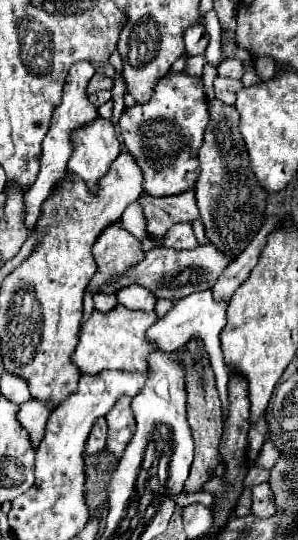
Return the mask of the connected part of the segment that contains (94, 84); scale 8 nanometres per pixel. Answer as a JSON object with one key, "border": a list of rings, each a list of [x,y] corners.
{"border":[[[95,74],[95,76],[91,78],[89,86],[87,86],[87,92],[93,94],[93,92],[97,92],[97,90],[111,90],[111,88],[113,88],[113,80],[111,80],[111,78],[107,78],[107,76],[103,76],[103,74]]]}

